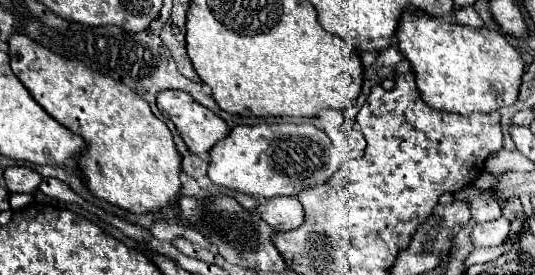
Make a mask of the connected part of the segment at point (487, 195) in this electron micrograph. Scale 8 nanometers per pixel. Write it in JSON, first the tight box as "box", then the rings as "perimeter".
{"box":[455,186,501,222],"perimeter":[[[467,186],[463,192],[457,192],[455,198],[469,204],[471,218],[475,222],[491,222],[501,216],[501,206],[497,204],[497,200],[493,198],[493,194],[489,190],[479,190],[479,188]]]}

